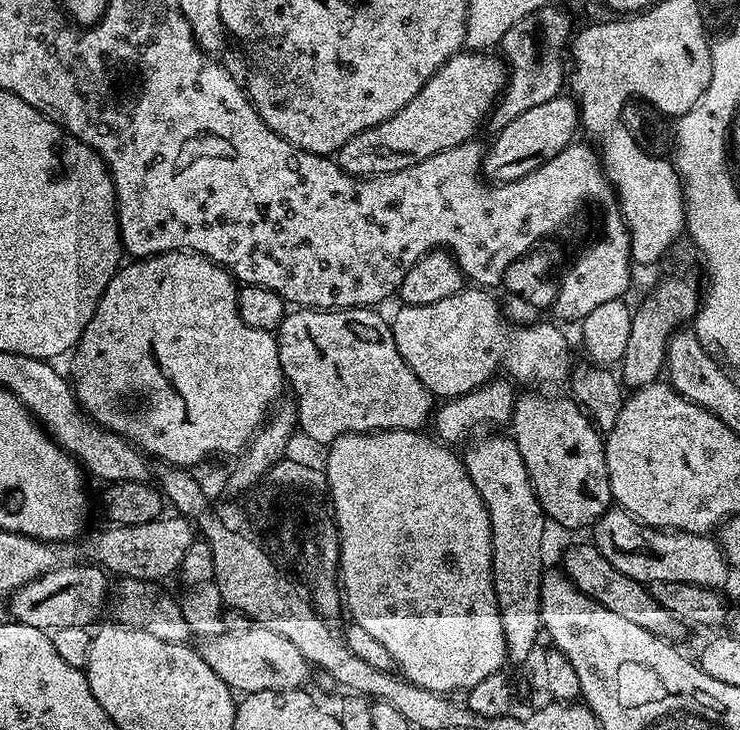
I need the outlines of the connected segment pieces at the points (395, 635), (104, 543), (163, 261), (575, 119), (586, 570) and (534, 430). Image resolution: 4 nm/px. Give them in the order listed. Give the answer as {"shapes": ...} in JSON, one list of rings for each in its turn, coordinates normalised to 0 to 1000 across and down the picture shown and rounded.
{"shapes":[[[[528,586],[526,592],[474,592],[466,597],[458,597],[443,615],[443,638],[441,651],[443,655],[442,678],[449,678],[449,696],[454,700],[451,705],[451,716],[454,725],[459,729],[459,777],[457,779],[457,793],[462,801],[462,822],[468,829],[468,838],[472,838],[474,853],[491,858],[503,873],[505,873],[514,884],[522,885],[522,890],[527,890],[527,901],[532,901],[535,915],[543,922],[545,930],[554,933],[557,937],[570,940],[576,945],[586,945],[601,951],[616,951],[616,947],[631,945],[646,940],[646,934],[651,934],[651,929],[658,929],[661,923],[677,919],[682,914],[686,903],[686,892],[684,890],[684,868],[678,863],[678,841],[673,836],[673,825],[668,814],[668,797],[665,796],[665,727],[662,726],[662,710],[657,693],[651,688],[651,682],[646,677],[646,671],[641,666],[641,660],[635,660],[635,649],[630,644],[626,629],[620,623],[615,625],[609,619],[612,616],[604,607],[596,605],[593,601],[585,600],[582,596],[572,597],[574,593],[568,589],[543,589],[542,586]]],[[[223,704],[215,712],[192,715],[191,718],[164,718],[161,721],[146,721],[142,729],[135,729],[119,747],[114,756],[123,771],[141,779],[142,785],[153,786],[162,792],[176,795],[209,795],[212,797],[226,796],[226,789],[236,790],[243,782],[246,764],[251,764],[251,753],[268,737],[265,719],[253,707],[242,704]]],[[[216,345],[211,351],[184,353],[173,360],[157,371],[154,381],[149,381],[111,463],[96,484],[95,525],[99,537],[103,538],[103,549],[131,581],[168,599],[201,626],[212,625],[209,627],[212,632],[258,642],[259,636],[270,636],[285,625],[318,626],[334,612],[341,599],[350,590],[359,571],[369,563],[370,555],[378,548],[376,547],[378,536],[385,536],[386,532],[372,459],[359,452],[339,449],[332,447],[332,441],[327,441],[319,412],[322,389],[314,374],[299,362],[292,362],[288,356],[268,349],[266,345]]],[[[758,129],[732,145],[720,145],[718,151],[711,151],[711,156],[700,156],[689,173],[669,182],[670,193],[665,199],[661,196],[654,210],[651,234],[661,248],[673,252],[695,249],[716,238],[716,233],[727,233],[727,227],[743,222],[749,211],[766,203],[774,196],[777,186],[773,185],[778,175],[781,181],[784,174],[784,149],[772,130]]],[[[804,744],[778,745],[774,751],[765,752],[759,782],[789,814],[803,819],[803,825],[819,830],[819,836],[830,836],[830,841],[858,852],[861,858],[868,858],[868,863],[878,863],[886,871],[904,870],[903,864],[907,863],[908,855],[911,856],[908,838],[896,833],[889,825],[884,825],[880,810],[865,796],[824,775],[824,770],[807,753]]],[[[714,534],[699,541],[697,553],[689,577],[689,596],[696,603],[700,616],[705,616],[705,633],[716,649],[716,660],[724,673],[727,688],[735,696],[735,705],[742,714],[758,718],[762,723],[789,723],[804,719],[814,703],[828,695],[824,649],[819,638],[816,621],[818,599],[808,590],[800,574],[782,553],[766,541],[728,542],[728,536]]]]}

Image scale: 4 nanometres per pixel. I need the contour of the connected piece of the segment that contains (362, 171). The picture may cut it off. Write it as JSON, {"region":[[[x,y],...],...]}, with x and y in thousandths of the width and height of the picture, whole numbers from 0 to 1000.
{"region":[[[649,68],[616,71],[585,101],[581,112],[576,112],[576,118],[570,118],[570,123],[565,123],[565,129],[559,129],[559,134],[554,134],[554,140],[549,140],[543,151],[538,151],[538,156],[473,189],[473,195],[468,195],[468,200],[462,200],[458,208],[453,210],[451,218],[476,241],[493,244],[549,233],[549,227],[559,227],[559,222],[570,222],[597,205],[608,205],[639,190],[645,185],[642,181],[647,178],[649,168],[653,164],[655,168],[661,163],[670,138],[680,127],[682,114],[684,89],[674,75],[655,74]]]}

